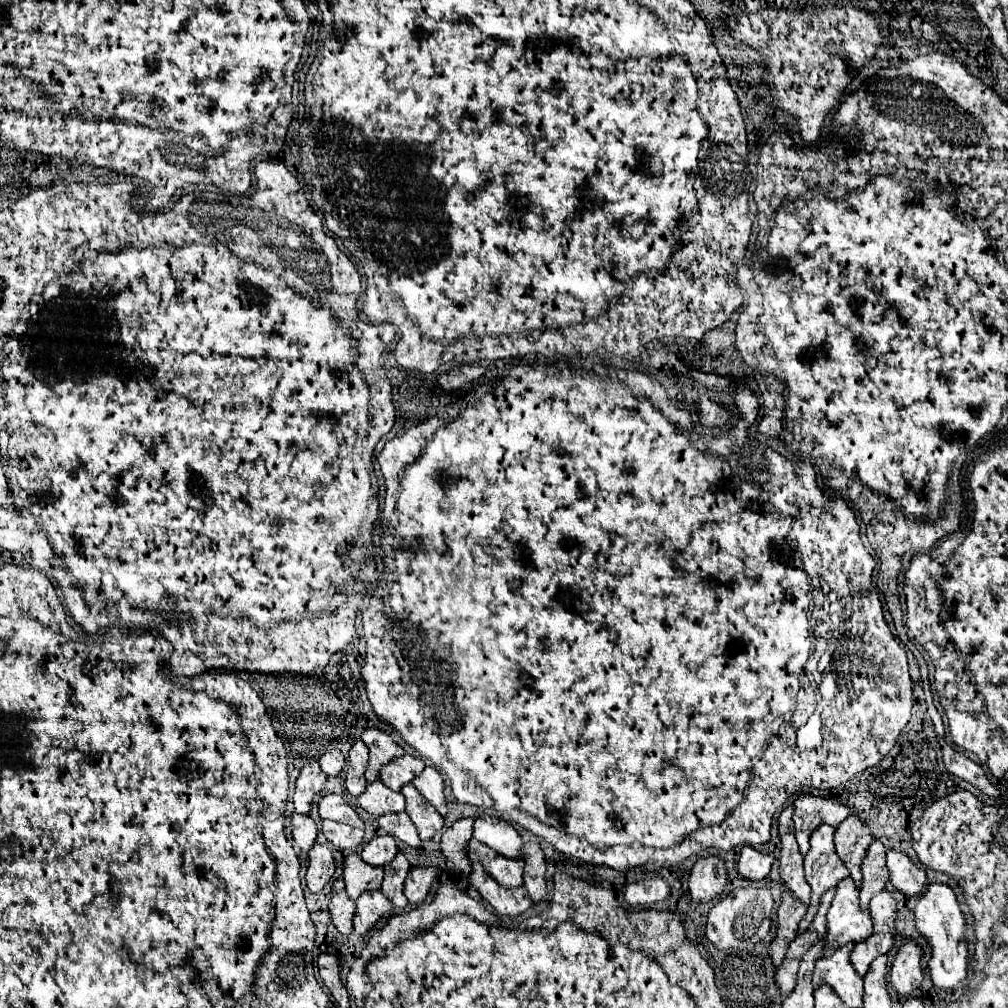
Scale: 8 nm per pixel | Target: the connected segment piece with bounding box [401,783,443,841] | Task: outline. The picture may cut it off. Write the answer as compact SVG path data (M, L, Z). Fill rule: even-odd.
M413 783L405 785L401 793L405 795L405 801L407 801L405 813L415 823L421 841L429 841L435 835L435 831L443 827L443 817L429 803L425 803L425 799L417 793Z

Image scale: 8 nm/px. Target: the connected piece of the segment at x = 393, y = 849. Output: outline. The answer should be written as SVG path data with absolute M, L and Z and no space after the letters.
M383 835L383 837L373 837L369 843L363 845L361 857L363 857L363 861L367 861L369 865L383 867L385 863L393 861L395 853L397 853L397 843L395 843L395 839L389 837L389 835Z

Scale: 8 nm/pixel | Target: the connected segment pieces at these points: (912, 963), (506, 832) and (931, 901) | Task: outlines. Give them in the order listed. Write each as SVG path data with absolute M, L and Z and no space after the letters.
M905 941L895 955L889 977L893 987L901 997L909 997L917 993L923 981L923 947L915 941Z
M477 817L473 825L473 837L483 845L489 845L491 849L497 849L497 853L503 853L505 857L523 855L521 835L499 817Z
M933 883L915 905L915 925L931 943L929 973L935 987L955 987L967 977L969 947L965 937L965 913L961 911L959 899L947 883Z

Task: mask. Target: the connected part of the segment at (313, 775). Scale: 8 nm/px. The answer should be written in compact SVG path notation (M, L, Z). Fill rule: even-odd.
M313 761L301 769L301 773L297 777L297 785L295 785L295 795L293 795L295 813L309 813L311 803L325 787L325 779L327 779L327 775L321 771L317 761Z

